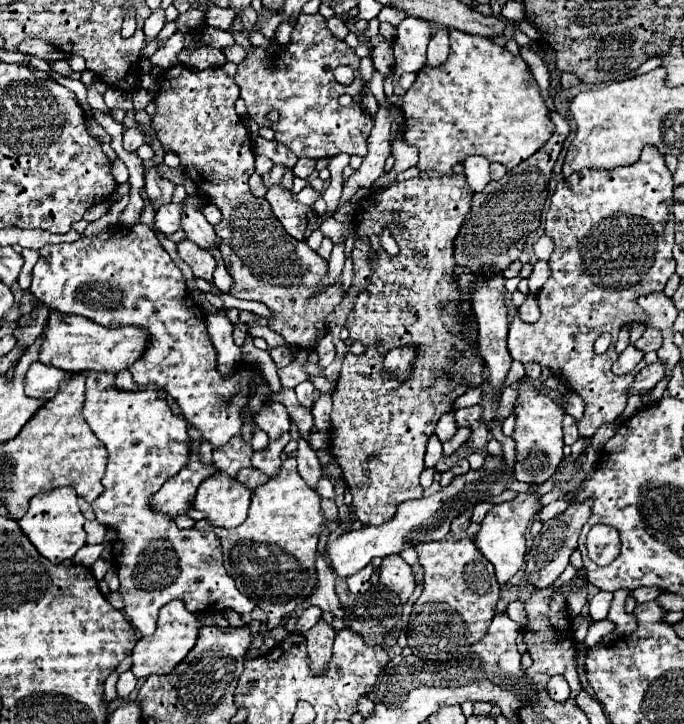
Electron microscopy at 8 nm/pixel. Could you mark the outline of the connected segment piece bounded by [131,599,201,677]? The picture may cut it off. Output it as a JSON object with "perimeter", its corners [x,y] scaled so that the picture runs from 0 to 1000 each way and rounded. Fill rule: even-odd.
{"perimeter":[[[250,830],[241,838],[235,838],[232,855],[230,855],[230,872],[221,880],[206,880],[194,896],[194,930],[197,935],[218,935],[224,930],[244,930],[250,927],[262,913],[270,910],[276,896],[285,891],[294,869],[294,847],[273,844],[268,830]]]}

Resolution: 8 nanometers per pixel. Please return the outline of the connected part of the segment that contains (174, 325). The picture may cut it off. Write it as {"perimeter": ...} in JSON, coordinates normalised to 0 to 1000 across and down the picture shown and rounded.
{"perimeter":[[[203,308],[194,314],[156,316],[142,327],[124,327],[110,336],[66,338],[57,349],[60,355],[48,369],[48,388],[42,399],[63,421],[83,427],[89,432],[121,435],[154,452],[200,449],[218,457],[221,463],[218,485],[209,488],[209,496],[203,496],[203,501],[197,501],[197,510],[203,504],[203,512],[194,512],[192,507],[192,518],[203,532],[227,529],[238,537],[247,537],[247,546],[265,562],[268,579],[294,598],[297,604],[294,609],[308,612],[314,620],[326,617],[338,604],[352,598],[352,593],[358,590],[355,579],[358,565],[364,568],[370,581],[376,579],[382,562],[396,548],[387,521],[382,518],[382,512],[361,507],[360,503],[351,503],[351,508],[345,508],[341,518],[333,521],[317,512],[317,499],[314,499],[317,488],[311,474],[303,468],[297,432],[273,410],[273,394],[265,380],[265,372],[253,363],[247,349],[232,336],[230,325],[215,311]]]}

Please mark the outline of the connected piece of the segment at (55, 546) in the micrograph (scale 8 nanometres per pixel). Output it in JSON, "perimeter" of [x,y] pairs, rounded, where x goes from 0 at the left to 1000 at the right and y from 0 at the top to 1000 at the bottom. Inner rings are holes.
{"perimeter":[[[89,673],[51,684],[42,695],[42,706],[25,722],[37,742],[48,750],[48,756],[80,780],[86,780],[95,772],[104,772],[124,753],[124,714],[115,706],[113,681],[104,673]]]}

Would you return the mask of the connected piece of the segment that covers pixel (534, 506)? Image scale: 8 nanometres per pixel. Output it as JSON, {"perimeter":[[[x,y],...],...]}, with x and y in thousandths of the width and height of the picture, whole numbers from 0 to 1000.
{"perimeter":[[[776,667],[773,673],[776,673],[776,678],[759,681],[747,692],[735,692],[735,695],[721,698],[718,706],[709,711],[709,717],[703,720],[700,736],[692,742],[697,758],[706,764],[706,769],[715,778],[721,778],[730,805],[738,805],[741,800],[747,800],[759,789],[759,783],[768,772],[768,733],[770,733],[770,725],[794,703],[791,684],[788,684],[788,670]]]}

